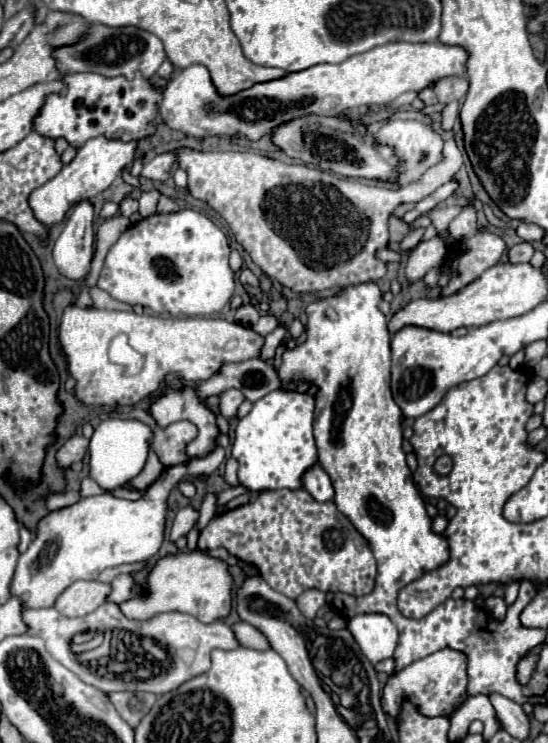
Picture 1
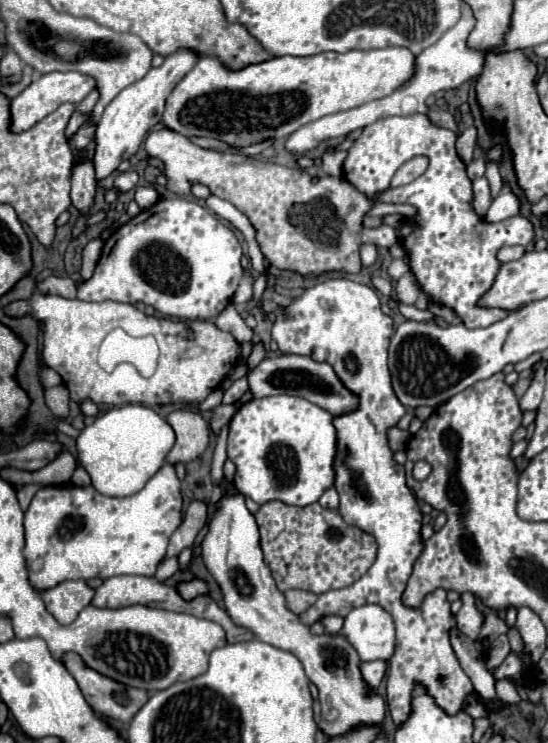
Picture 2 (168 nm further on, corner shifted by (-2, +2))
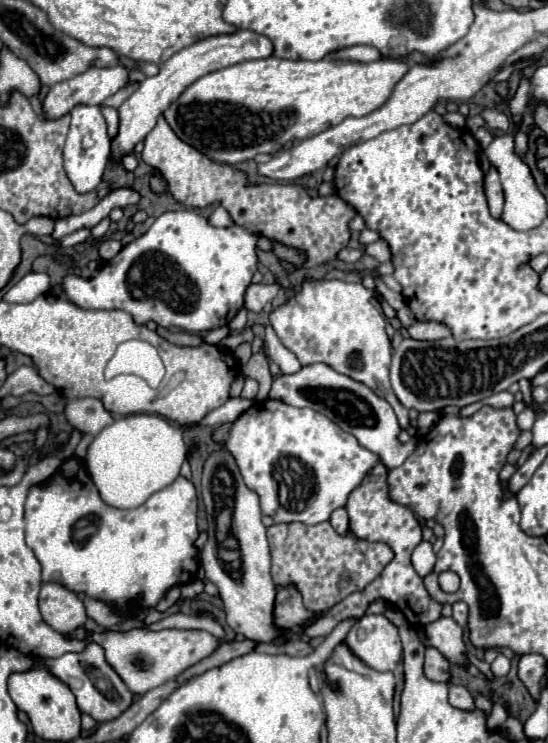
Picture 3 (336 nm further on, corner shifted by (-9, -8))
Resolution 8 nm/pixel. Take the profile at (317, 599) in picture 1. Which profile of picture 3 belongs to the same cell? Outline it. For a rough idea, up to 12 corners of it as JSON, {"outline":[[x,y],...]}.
{"outline":[[278,585],[274,625],[290,629],[312,613],[294,585]]}

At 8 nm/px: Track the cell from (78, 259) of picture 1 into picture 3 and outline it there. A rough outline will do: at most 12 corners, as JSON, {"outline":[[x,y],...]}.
{"outline":[[98,107],[70,111],[64,169],[78,193],[96,189],[112,153]]}

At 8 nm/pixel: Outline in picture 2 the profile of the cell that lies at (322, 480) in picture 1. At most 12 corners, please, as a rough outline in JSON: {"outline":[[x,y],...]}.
{"outline":[[333,487],[319,497],[327,509],[337,509],[339,495]]}

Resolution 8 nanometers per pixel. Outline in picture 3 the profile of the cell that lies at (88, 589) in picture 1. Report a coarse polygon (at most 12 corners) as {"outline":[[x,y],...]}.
{"outline":[[42,583],[38,607],[58,633],[86,623],[80,597],[60,583]]}

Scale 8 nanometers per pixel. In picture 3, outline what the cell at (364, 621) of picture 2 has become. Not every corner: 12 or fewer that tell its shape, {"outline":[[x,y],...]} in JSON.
{"outline":[[360,617],[344,643],[376,671],[402,661],[398,627]]}

